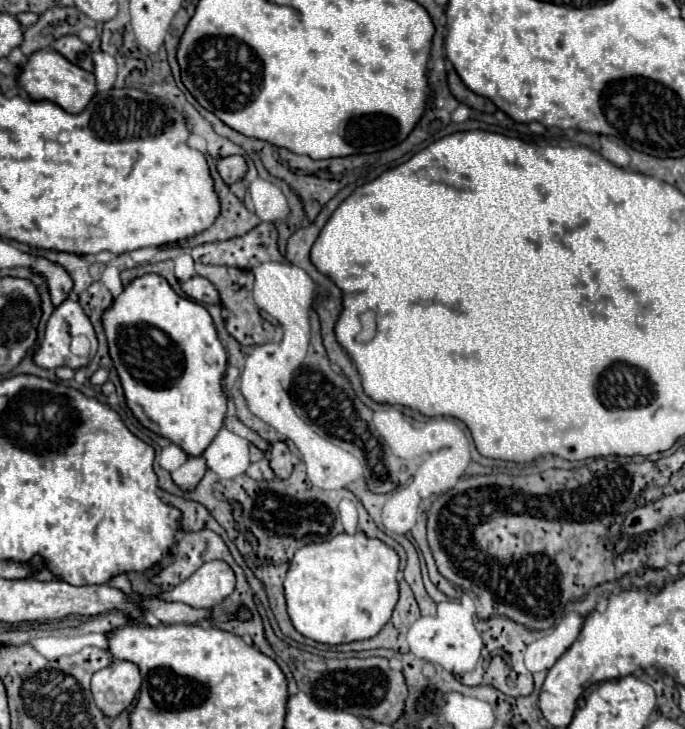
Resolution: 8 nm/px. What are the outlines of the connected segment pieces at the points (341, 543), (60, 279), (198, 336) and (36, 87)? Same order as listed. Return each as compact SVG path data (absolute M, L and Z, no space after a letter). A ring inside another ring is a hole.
M364 532L338 534L332 540L306 544L288 568L284 590L294 628L322 644L344 644L376 636L398 602L398 554Z
M38 258L38 264L34 266L36 272L48 276L48 288L50 288L50 296L54 306L60 306L72 292L72 278L68 276L68 272L64 272L64 268L60 268L58 264L46 260L46 258Z
M146 274L132 280L112 302L104 314L104 330L128 408L134 412L134 416L148 430L180 446L188 456L200 456L222 428L228 404L222 386L228 356L218 340L208 310L190 298L178 296L162 276Z
M54 50L34 52L26 62L18 84L28 92L30 98L50 100L50 102L58 104L60 108L64 108L70 114L80 114L88 106L88 100L92 100L92 96L96 94L94 74L78 68L76 64L68 62L62 54L58 54Z

